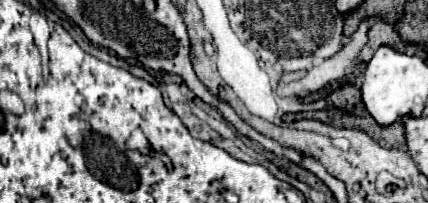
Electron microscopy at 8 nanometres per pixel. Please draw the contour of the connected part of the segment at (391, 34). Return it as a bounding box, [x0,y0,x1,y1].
[358,20,410,62]

